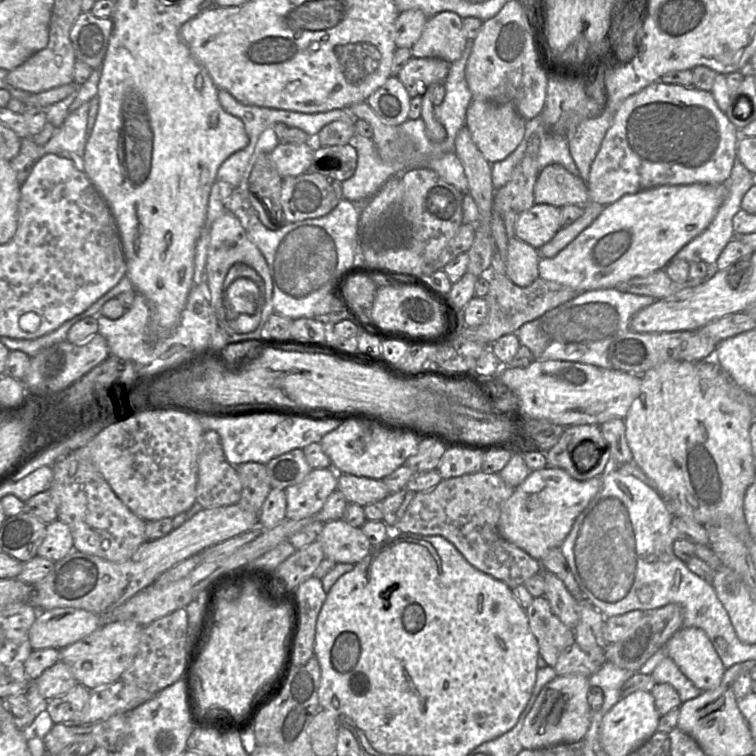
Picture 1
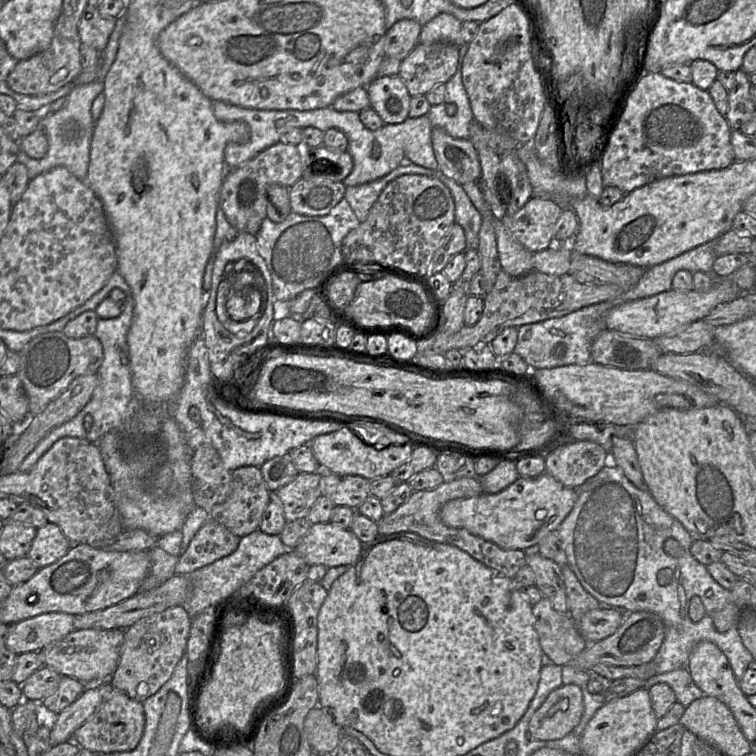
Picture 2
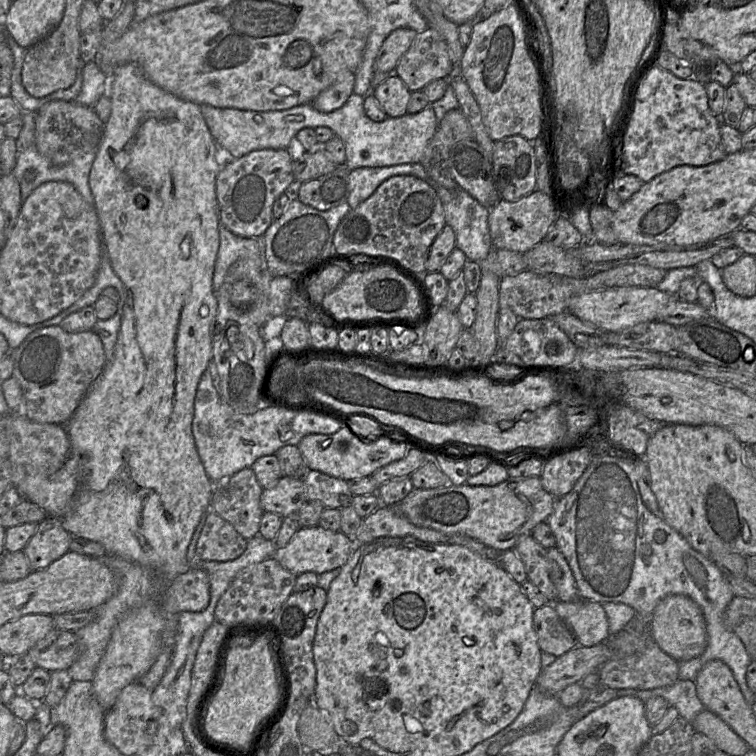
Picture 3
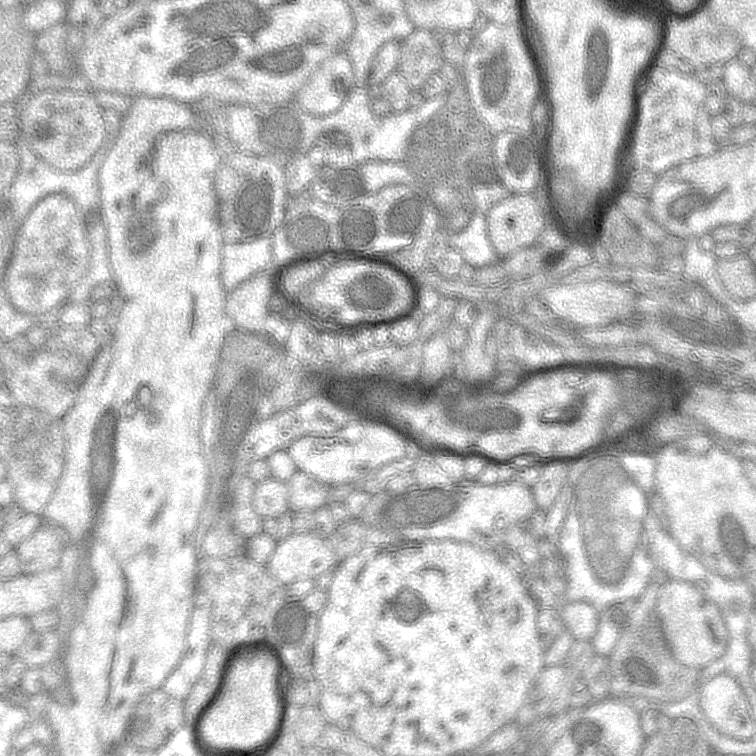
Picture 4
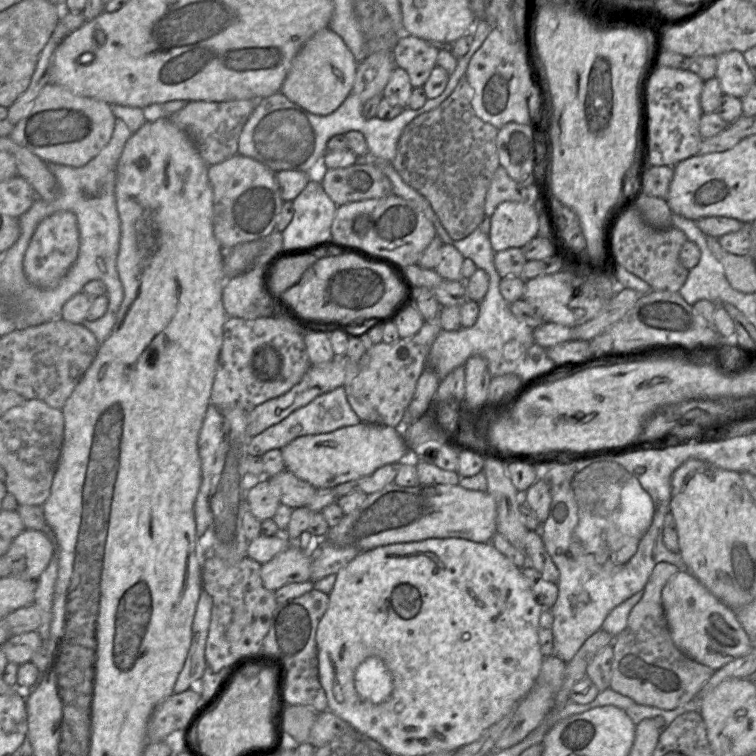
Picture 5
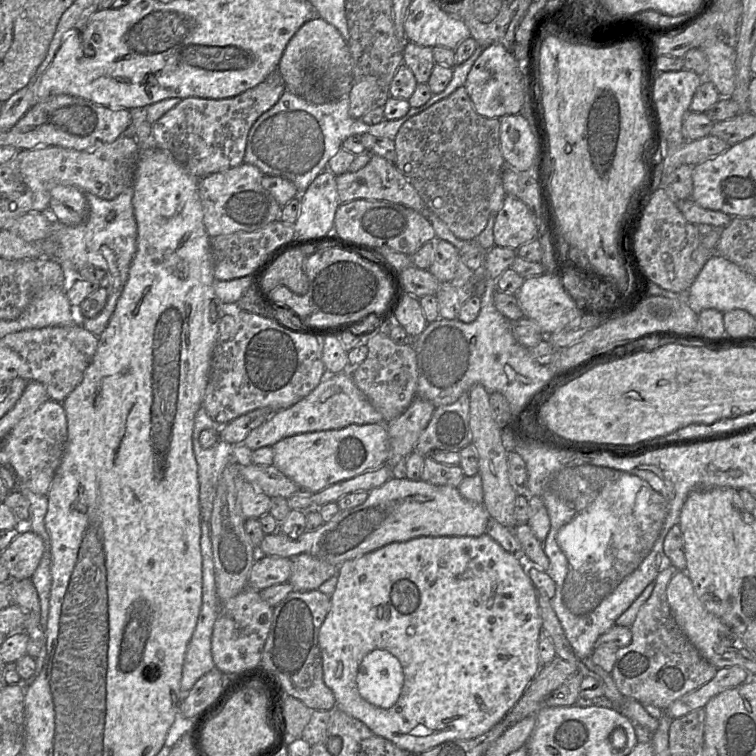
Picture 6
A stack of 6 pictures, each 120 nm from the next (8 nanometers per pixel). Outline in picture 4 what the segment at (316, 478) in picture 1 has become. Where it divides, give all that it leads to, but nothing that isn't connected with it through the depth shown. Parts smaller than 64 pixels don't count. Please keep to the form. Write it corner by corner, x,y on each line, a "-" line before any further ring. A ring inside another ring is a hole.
270,478
256,485
252,508
261,518
277,519
289,509
286,482

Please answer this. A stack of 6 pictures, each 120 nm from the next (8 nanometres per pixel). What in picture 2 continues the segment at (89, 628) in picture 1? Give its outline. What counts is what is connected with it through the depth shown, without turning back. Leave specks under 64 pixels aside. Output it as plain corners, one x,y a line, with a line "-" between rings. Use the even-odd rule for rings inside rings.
51,612
10,625
7,647
16,655
41,651
75,630
74,616

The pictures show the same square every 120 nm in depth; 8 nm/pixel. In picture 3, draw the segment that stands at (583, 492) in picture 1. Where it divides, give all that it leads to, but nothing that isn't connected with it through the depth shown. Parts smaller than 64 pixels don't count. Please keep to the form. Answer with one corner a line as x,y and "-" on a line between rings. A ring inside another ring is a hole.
540,477
509,478
495,486
449,485
413,489
397,503
399,512
412,524
444,534
463,534
498,552
514,549
518,540
554,510
556,498
542,486

